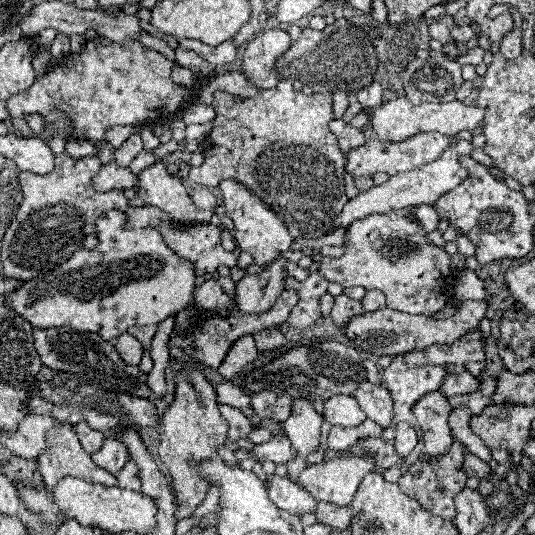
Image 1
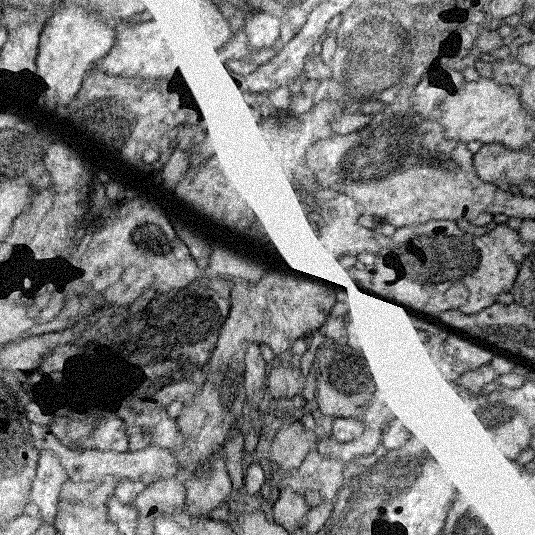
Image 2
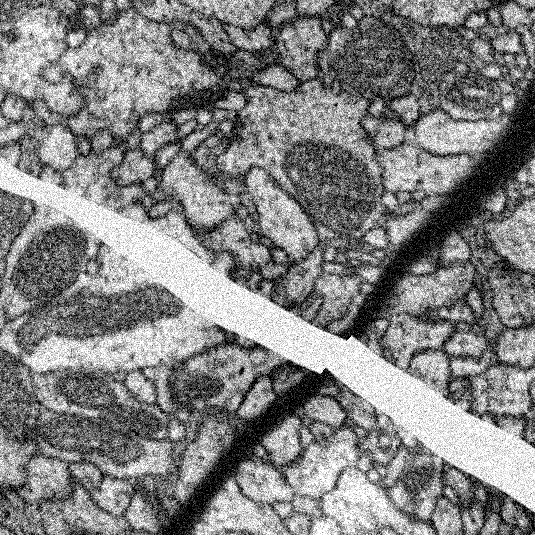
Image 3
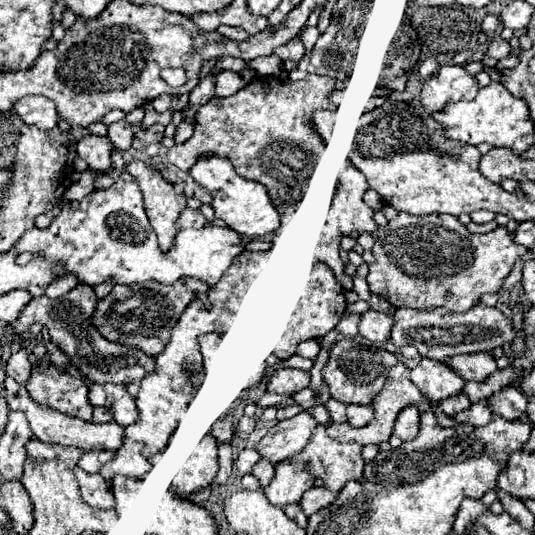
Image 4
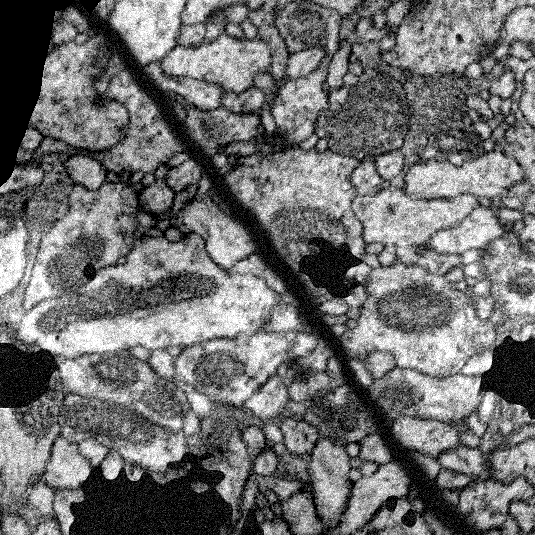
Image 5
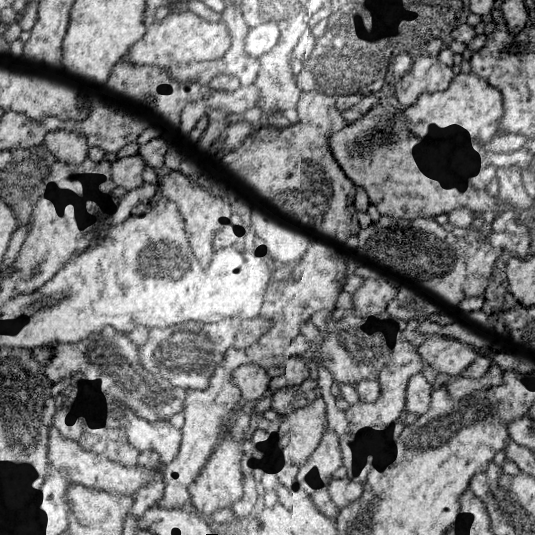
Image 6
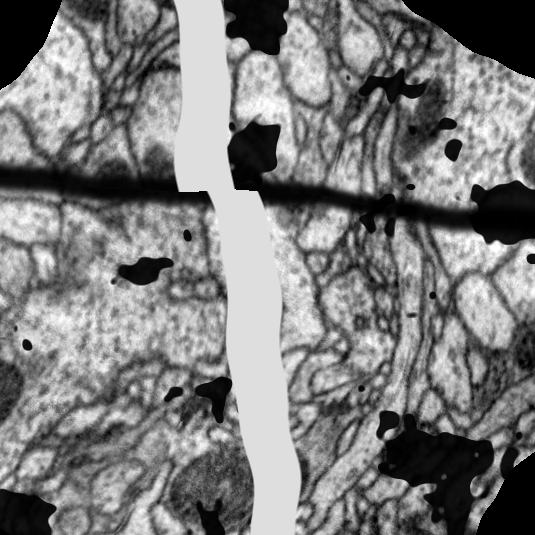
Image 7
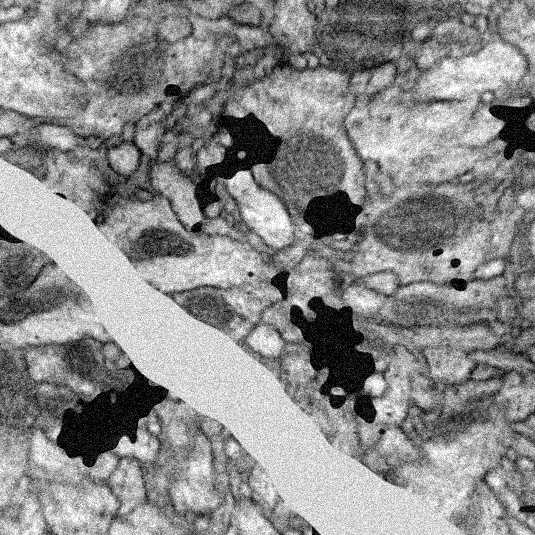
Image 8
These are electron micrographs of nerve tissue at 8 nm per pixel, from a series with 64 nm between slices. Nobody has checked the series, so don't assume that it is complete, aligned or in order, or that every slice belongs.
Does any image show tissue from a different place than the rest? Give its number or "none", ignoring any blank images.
7

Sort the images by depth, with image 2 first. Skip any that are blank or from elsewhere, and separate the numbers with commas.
2, 4, 6, 8, 5, 3, 1

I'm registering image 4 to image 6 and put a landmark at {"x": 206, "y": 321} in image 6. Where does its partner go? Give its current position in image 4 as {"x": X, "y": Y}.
{"x": 165, "y": 286}

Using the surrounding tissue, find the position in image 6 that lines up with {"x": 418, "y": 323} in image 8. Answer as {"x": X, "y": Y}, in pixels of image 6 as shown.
{"x": 418, "y": 317}

